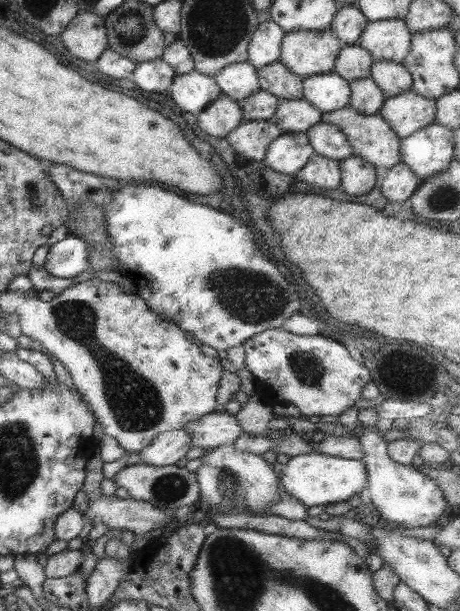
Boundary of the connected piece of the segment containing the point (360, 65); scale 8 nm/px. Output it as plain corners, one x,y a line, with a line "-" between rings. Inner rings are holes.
357,43
342,45
334,61
333,72
347,81
369,78
373,63
369,52

